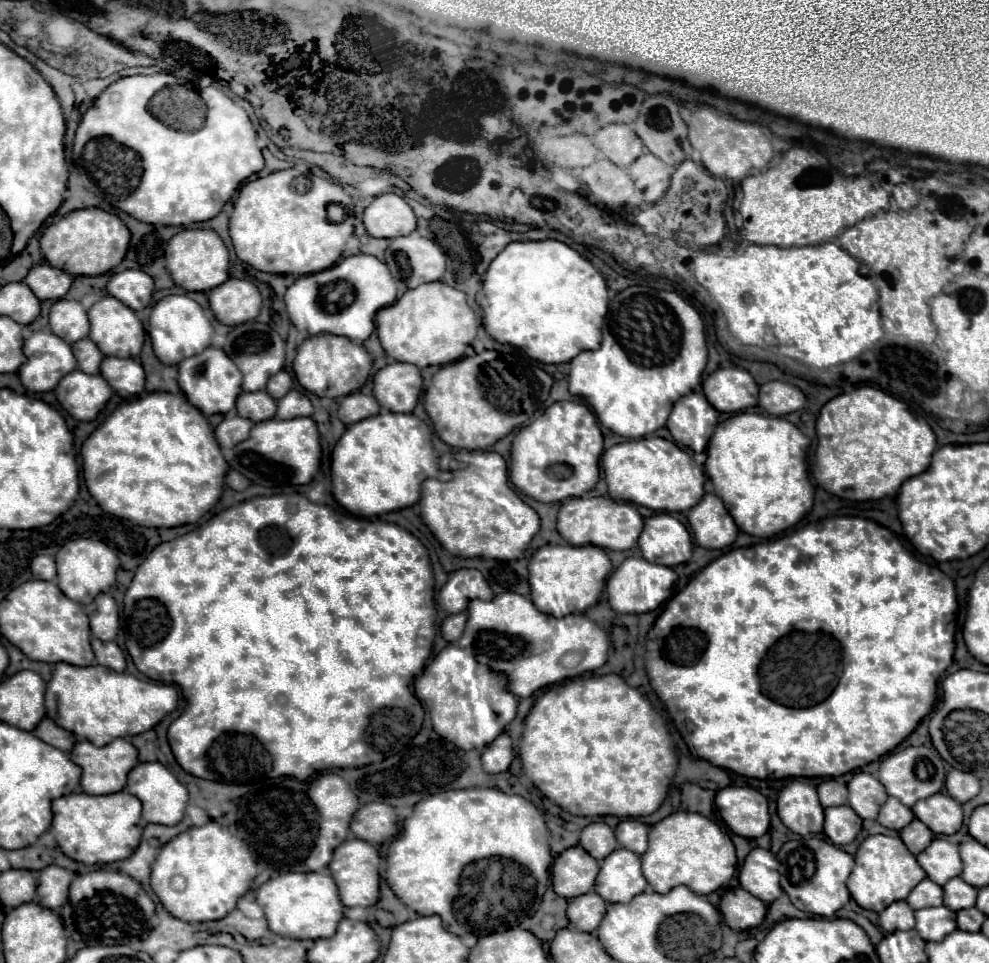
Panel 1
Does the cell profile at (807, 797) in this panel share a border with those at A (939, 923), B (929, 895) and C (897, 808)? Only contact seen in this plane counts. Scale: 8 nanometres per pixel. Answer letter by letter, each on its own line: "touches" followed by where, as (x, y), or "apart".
A: apart
B: apart
C: apart

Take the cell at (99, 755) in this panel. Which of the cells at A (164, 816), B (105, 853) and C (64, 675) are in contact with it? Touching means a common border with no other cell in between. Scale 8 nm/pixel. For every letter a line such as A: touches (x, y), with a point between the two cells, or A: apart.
A: touches (129, 772)
B: touches (102, 793)
C: touches (104, 743)

